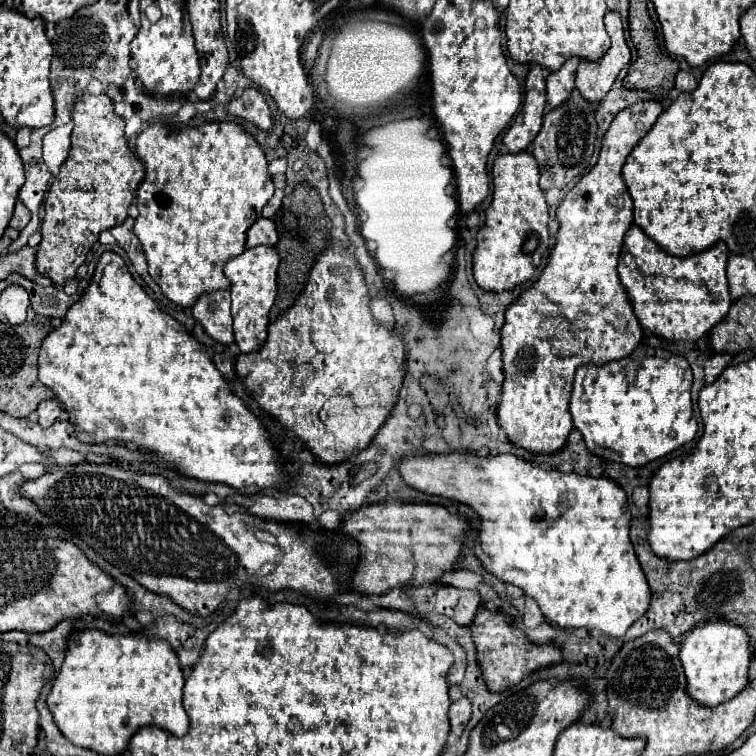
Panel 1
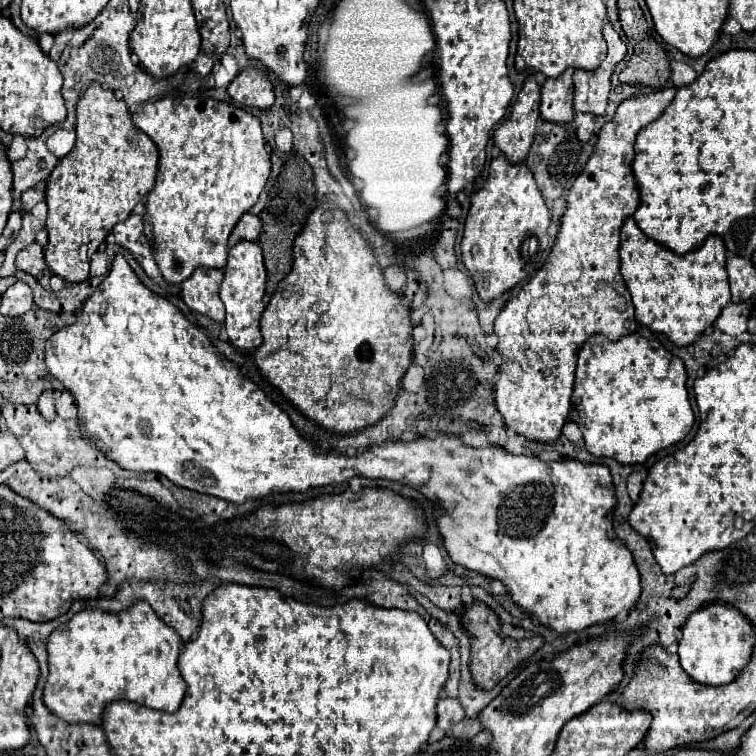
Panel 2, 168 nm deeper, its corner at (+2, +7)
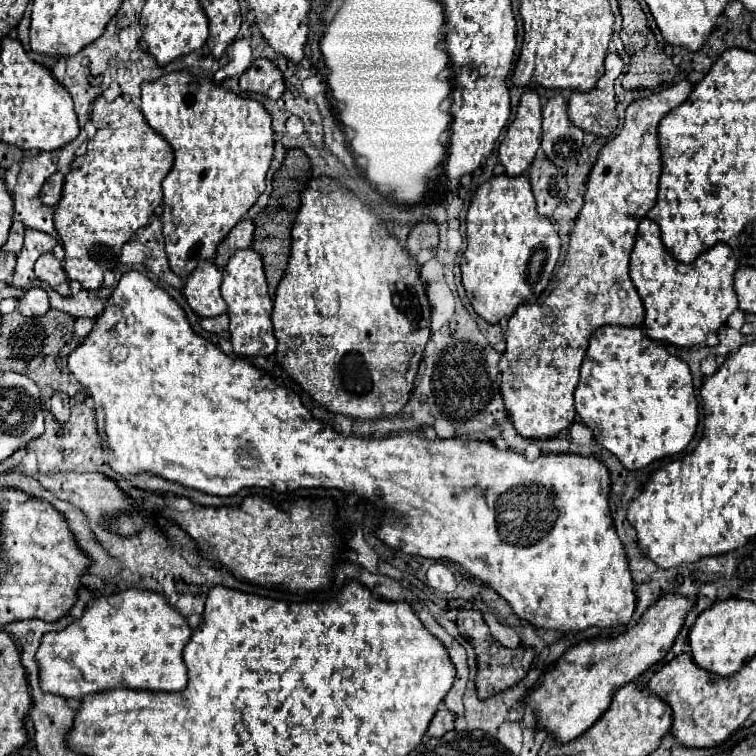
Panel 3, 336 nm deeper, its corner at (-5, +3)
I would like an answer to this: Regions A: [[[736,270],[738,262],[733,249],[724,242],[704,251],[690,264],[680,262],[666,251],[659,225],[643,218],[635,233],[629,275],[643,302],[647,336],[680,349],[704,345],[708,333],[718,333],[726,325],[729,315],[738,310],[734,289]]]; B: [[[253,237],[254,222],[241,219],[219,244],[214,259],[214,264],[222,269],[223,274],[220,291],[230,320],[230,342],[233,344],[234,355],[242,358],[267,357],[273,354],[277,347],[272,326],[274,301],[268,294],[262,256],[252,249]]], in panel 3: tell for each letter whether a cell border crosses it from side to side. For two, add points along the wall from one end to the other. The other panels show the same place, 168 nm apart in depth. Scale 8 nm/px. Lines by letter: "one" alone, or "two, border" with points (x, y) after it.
A: one
B: two, border (251, 248), (237, 249), (228, 258), (222, 269)

